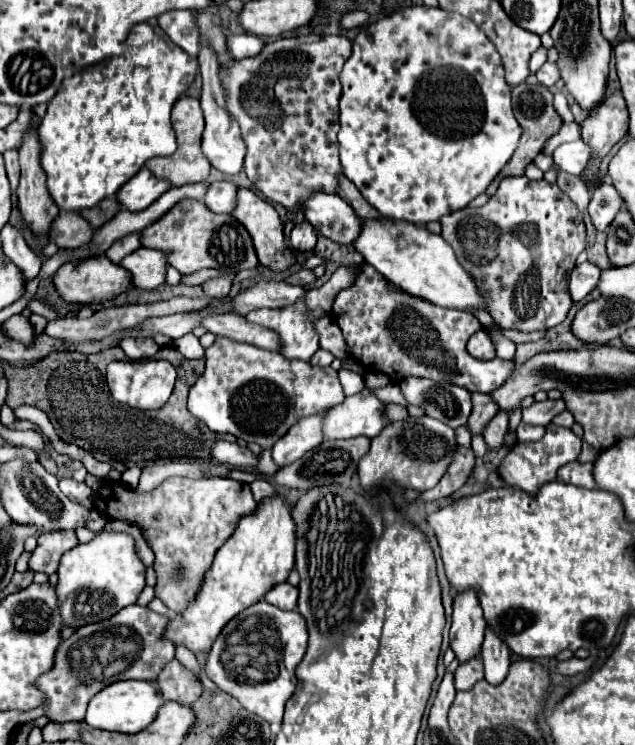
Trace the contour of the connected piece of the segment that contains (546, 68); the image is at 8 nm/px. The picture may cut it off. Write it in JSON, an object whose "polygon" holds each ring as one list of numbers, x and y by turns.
{"polygon":[[546,61,546,63,536,71,536,79,538,79,542,85,552,87,552,85,560,79,560,69,558,69,558,65]]}

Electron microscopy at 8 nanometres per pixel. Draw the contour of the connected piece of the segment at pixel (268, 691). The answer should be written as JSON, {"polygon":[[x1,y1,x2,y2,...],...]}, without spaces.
{"polygon":[[260,601,224,625,206,661,206,675,226,693,236,697,244,709,268,723,280,723,284,705,296,689,296,665,308,645,308,629,298,611,280,611]]}

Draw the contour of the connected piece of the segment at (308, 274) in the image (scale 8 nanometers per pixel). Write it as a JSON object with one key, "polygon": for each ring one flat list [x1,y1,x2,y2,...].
{"polygon":[[300,269,300,271,292,273,286,281,294,283,294,285,310,285,310,283,314,283,314,281,316,281,316,275,314,275,314,271,312,271,312,269]]}

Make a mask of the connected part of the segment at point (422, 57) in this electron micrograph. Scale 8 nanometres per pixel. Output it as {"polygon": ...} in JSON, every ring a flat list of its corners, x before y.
{"polygon":[[412,5,412,7,400,9,384,19,370,23,352,41,352,55,344,63,344,69,340,73,340,81,342,81,340,133,338,133,340,165,342,165,342,173,358,187,362,197,374,209,378,209,378,213,384,217,406,219,412,223,426,225,430,221,438,221,440,217,444,217,452,211,464,209,474,197,478,197,486,191,486,187,502,171,502,167,510,161,512,153,518,147,522,127,518,125,514,111,512,111,510,85,504,81,504,65,502,65,500,53,494,47,494,33,482,33,476,25,478,26,478,23,474,23,468,17,462,17,460,13,450,13,440,7]]}

